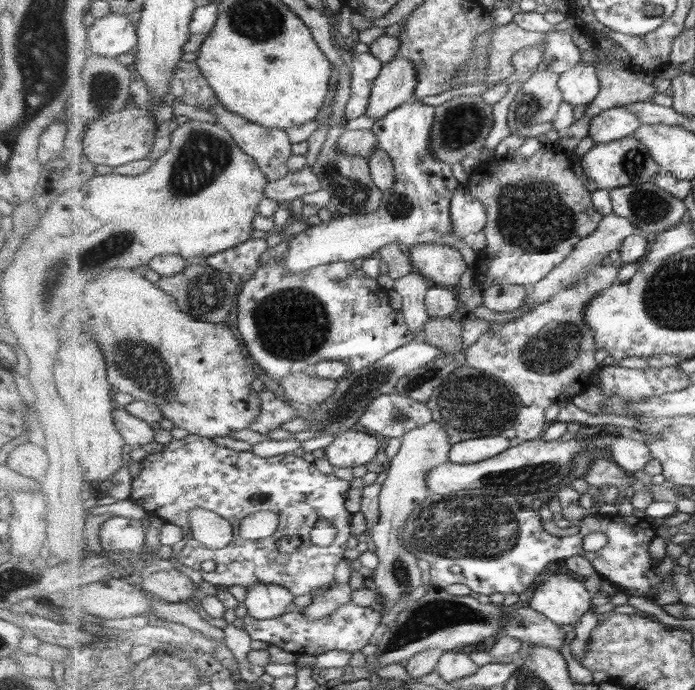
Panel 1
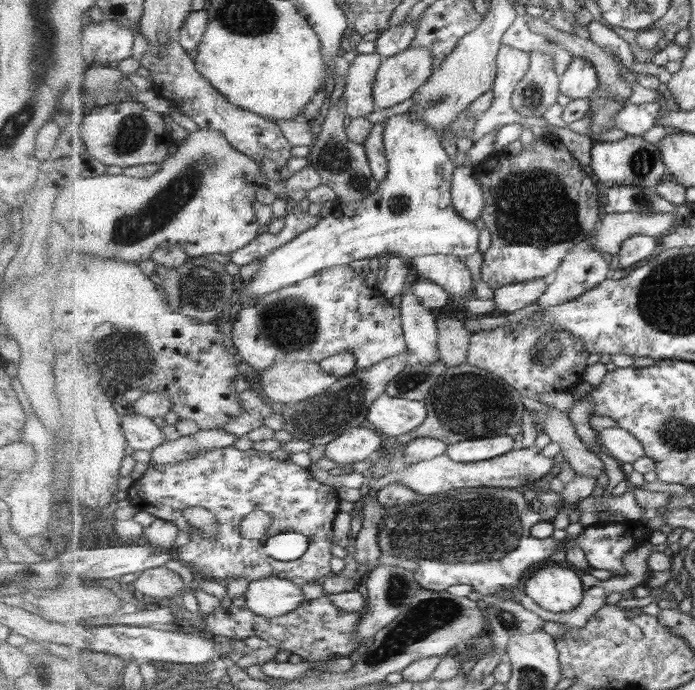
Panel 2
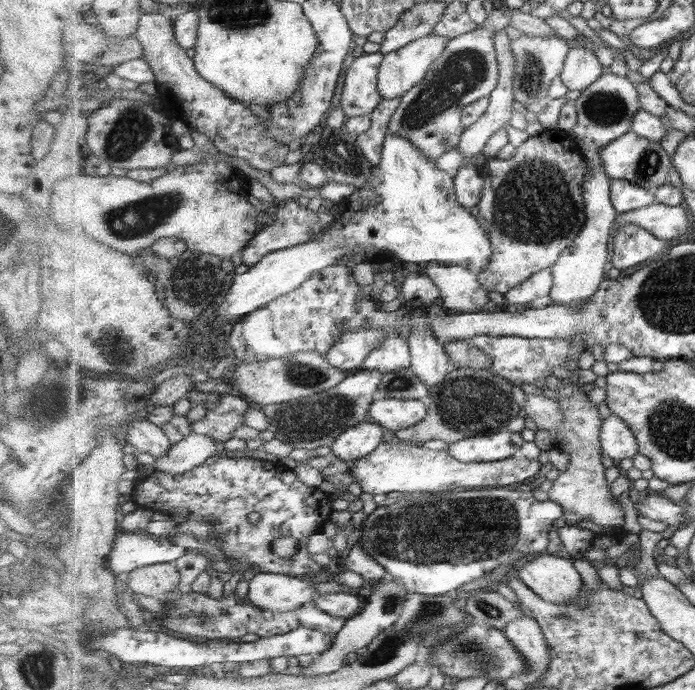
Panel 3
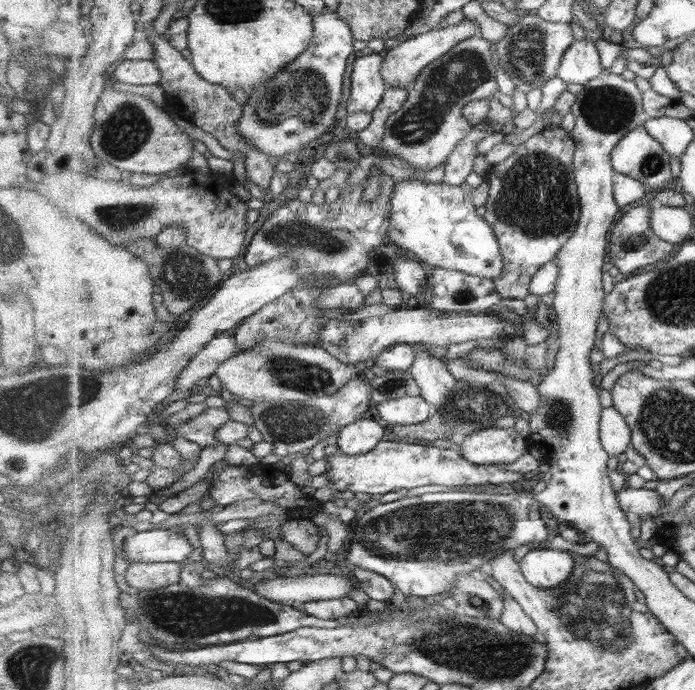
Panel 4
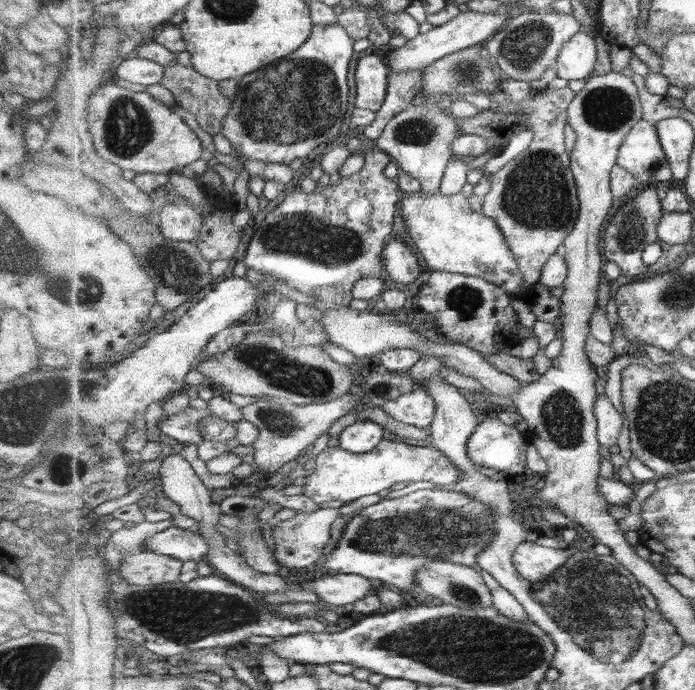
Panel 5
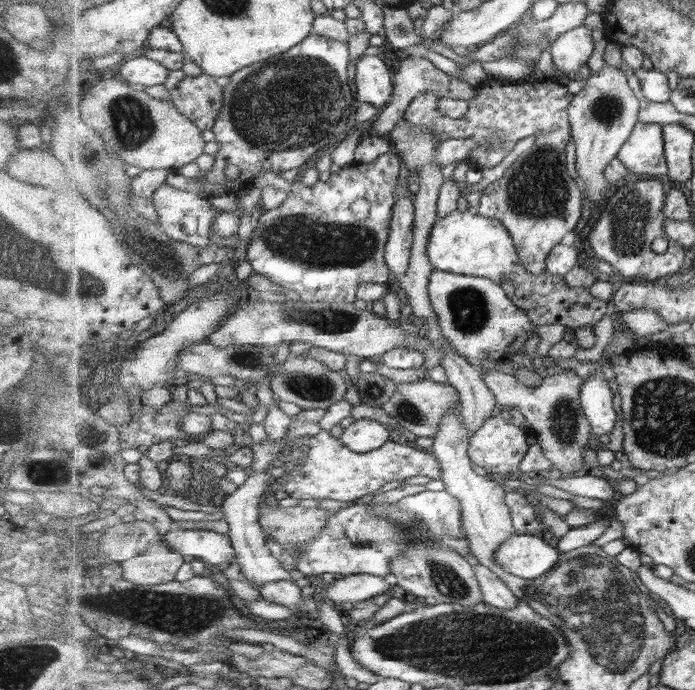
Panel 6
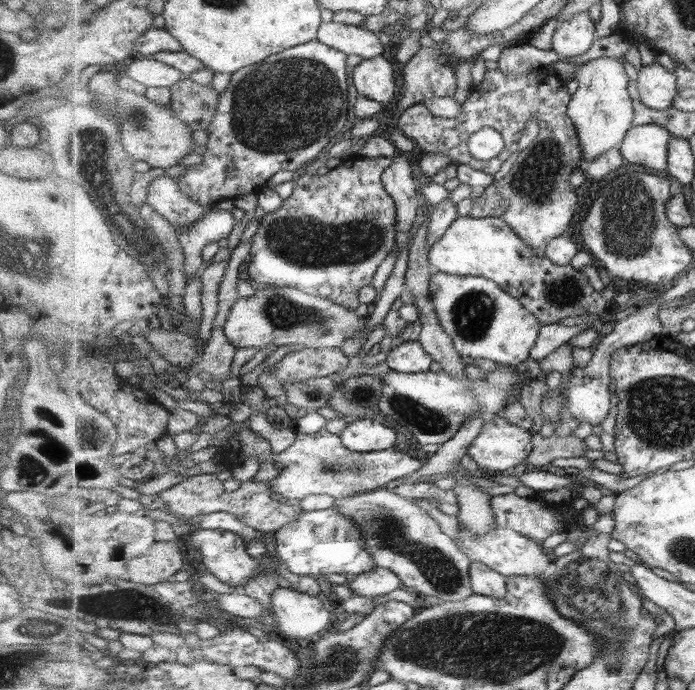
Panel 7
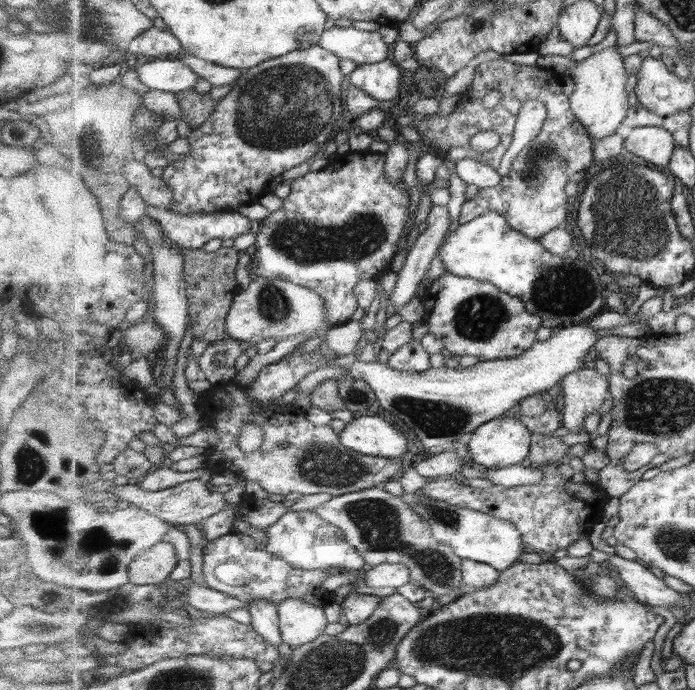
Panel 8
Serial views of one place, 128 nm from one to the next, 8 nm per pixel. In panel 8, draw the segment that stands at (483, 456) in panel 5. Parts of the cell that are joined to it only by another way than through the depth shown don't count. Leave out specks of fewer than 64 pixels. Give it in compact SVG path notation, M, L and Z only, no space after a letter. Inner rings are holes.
M506 414L501 418L495 418L493 421L483 424L478 430L475 430L475 433L469 436L466 441L467 449L472 462L489 470L508 468L521 465L525 458L529 458L533 434L531 430L527 430L525 422Z

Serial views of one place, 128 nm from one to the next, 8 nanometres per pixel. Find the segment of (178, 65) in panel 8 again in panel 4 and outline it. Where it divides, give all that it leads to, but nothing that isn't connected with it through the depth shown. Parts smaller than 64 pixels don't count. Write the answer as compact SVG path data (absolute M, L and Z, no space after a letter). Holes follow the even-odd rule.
M123 60L116 65L112 75L117 81L127 84L160 84L162 79L159 67L151 60Z

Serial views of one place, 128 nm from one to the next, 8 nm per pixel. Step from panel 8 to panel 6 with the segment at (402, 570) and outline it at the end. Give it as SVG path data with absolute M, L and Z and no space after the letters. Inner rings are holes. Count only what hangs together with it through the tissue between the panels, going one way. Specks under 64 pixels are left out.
M350 574L333 581L331 586L326 589L326 594L335 603L351 602L355 604L385 593L393 588L394 584L392 579L374 574Z

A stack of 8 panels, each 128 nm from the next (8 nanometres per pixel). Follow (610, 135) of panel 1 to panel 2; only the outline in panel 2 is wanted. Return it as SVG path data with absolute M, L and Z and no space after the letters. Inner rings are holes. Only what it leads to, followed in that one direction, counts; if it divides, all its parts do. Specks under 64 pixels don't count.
M626 102L626 106L614 118L614 128L622 130L627 135L641 137L647 130L657 125L659 110L661 104L655 102L645 104Z

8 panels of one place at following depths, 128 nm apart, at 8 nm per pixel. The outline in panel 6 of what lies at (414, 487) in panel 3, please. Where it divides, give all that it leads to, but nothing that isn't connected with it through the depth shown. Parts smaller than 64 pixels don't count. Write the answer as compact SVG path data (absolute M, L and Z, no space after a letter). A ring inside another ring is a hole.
M322 431L318 436L303 439L302 444L308 453L305 464L299 474L286 482L285 490L293 498L301 500L327 500L328 498L342 503L363 498L367 494L379 492L385 484L397 480L410 479L414 476L431 477L441 480L442 472L435 455L429 450L412 448L399 442L387 442L377 451L359 454L344 446L341 438L333 438L329 431Z

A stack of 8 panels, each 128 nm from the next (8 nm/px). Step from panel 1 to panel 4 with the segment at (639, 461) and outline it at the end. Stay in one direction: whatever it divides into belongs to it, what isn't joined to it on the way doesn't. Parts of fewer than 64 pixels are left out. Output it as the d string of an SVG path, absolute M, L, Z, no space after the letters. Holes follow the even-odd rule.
M613 406L602 411L600 434L604 450L613 457L632 448L631 428L625 416Z

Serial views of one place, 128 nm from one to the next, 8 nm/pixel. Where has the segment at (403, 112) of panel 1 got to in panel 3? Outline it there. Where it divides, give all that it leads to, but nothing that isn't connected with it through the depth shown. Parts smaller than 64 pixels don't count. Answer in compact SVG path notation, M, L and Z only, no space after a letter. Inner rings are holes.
M389 133L386 136L381 162L379 166L374 166L370 182L353 192L344 203L345 211L340 216L338 224L329 225L312 241L267 254L261 262L250 267L245 273L235 274L225 297L216 305L212 325L218 327L231 321L240 322L241 318L253 311L265 308L280 296L297 290L314 273L340 264L343 258L347 259L373 246L380 251L390 251L403 261L417 264L442 262L479 272L486 270L491 262L493 249L488 229L481 227L477 218L459 202L455 192L454 176L439 170L435 159L428 157L421 147L403 135Z

